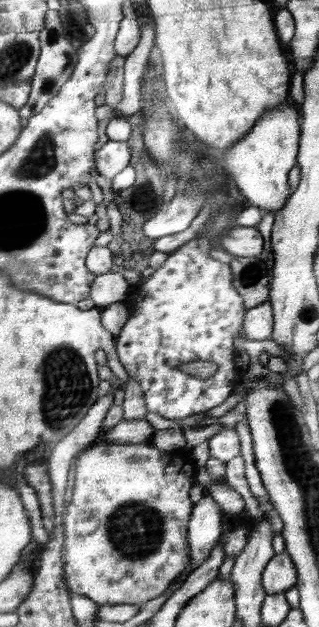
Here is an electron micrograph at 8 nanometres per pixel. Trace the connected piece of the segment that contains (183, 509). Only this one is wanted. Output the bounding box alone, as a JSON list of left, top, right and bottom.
[63,441,197,606]

